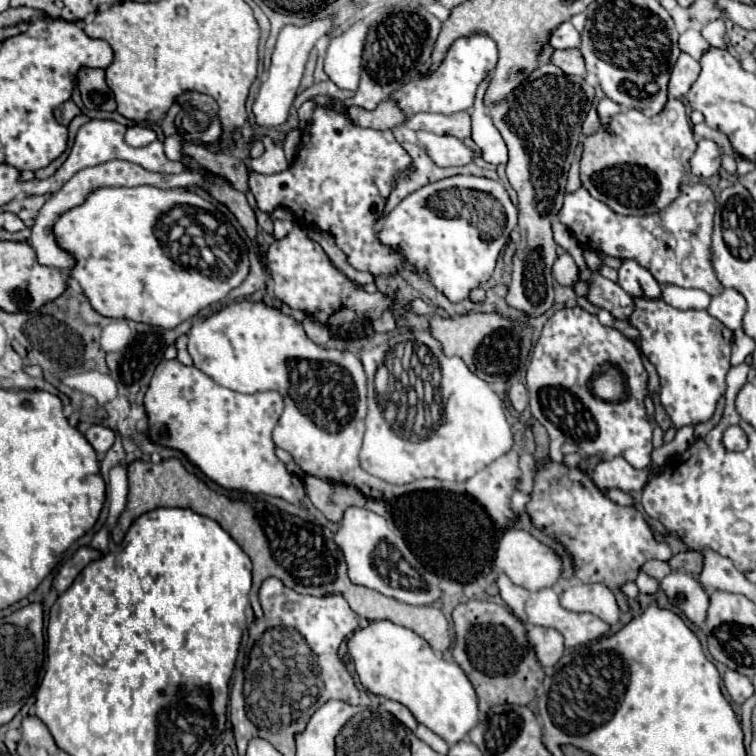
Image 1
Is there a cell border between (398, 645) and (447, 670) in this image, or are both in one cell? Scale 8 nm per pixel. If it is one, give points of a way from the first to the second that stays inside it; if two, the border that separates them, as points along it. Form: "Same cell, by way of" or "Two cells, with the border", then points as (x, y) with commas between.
Same cell, by way of (422, 666)

